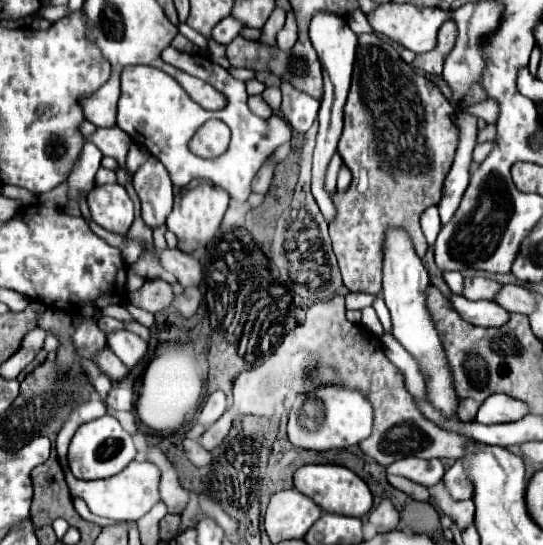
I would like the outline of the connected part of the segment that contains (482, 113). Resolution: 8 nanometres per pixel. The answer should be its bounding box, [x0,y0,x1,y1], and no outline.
[468,101,497,123]

